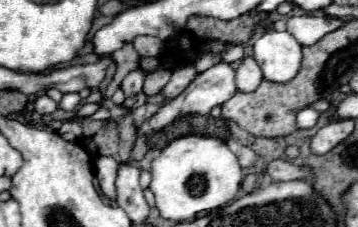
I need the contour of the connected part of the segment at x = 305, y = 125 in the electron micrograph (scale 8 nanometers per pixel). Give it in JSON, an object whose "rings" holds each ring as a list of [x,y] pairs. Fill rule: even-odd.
{"rings":[[[309,107],[301,109],[297,113],[297,127],[299,129],[311,129],[317,123],[317,119],[319,119],[319,113],[315,109],[309,109]]]}

